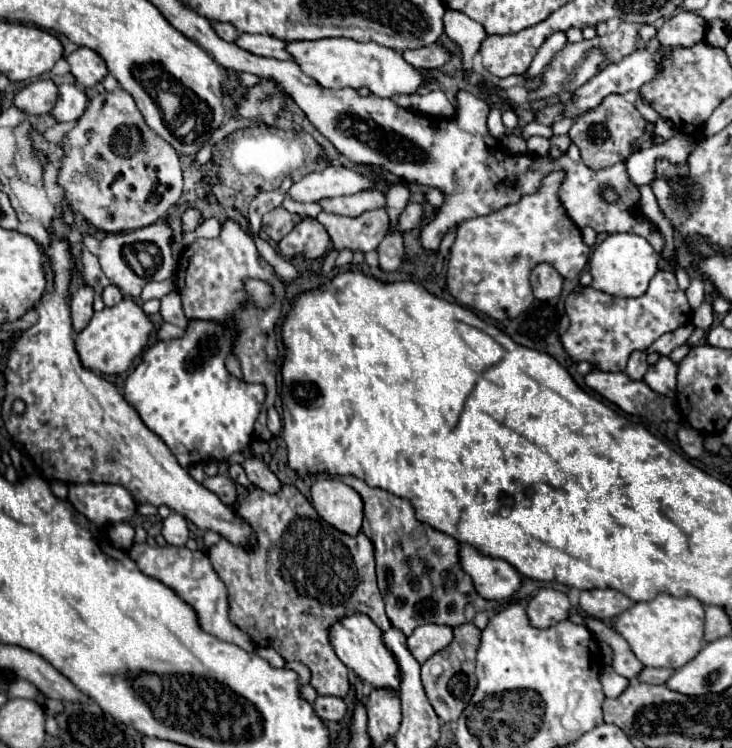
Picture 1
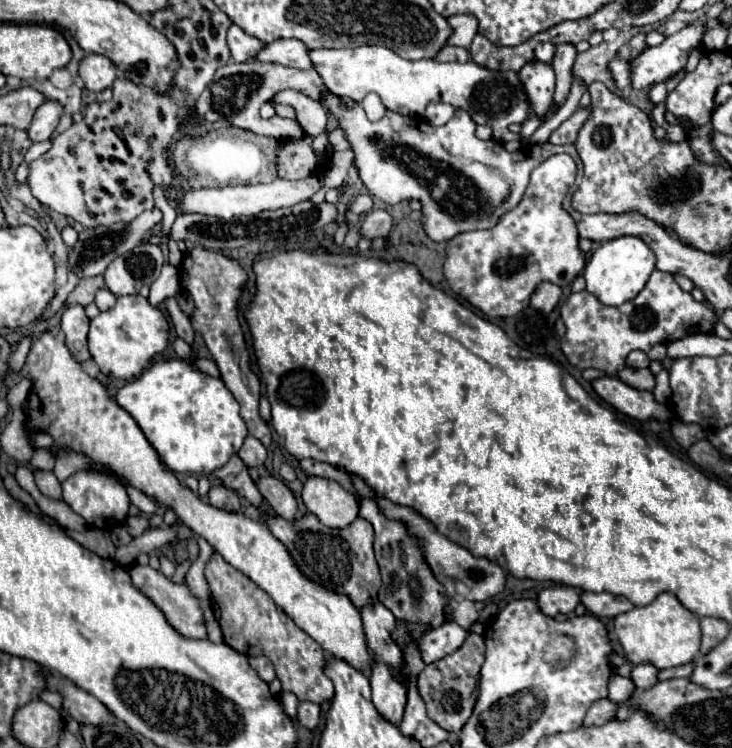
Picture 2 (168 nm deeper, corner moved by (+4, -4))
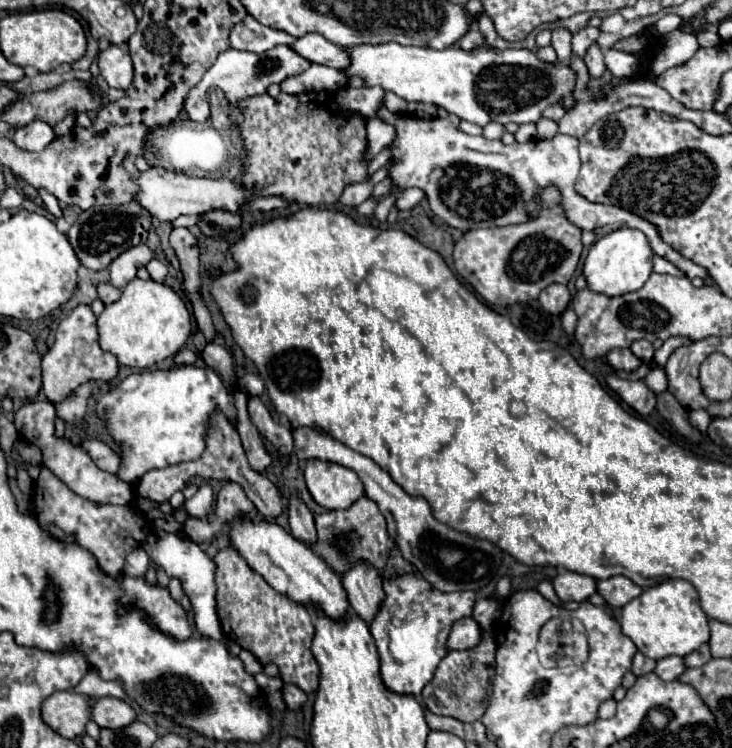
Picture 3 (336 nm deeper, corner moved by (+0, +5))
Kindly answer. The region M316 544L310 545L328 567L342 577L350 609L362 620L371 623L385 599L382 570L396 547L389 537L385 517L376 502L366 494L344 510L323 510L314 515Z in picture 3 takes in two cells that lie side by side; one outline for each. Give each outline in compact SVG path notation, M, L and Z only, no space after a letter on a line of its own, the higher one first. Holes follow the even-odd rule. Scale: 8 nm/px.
M366 494L358 498L344 510L323 510L314 515L316 526L316 544L310 545L328 567L342 576L358 561L366 561L382 573L391 552L396 547L394 539L389 537L385 517L376 502Z
M358 561L341 577L350 609L362 620L371 623L385 599L382 573L369 562Z

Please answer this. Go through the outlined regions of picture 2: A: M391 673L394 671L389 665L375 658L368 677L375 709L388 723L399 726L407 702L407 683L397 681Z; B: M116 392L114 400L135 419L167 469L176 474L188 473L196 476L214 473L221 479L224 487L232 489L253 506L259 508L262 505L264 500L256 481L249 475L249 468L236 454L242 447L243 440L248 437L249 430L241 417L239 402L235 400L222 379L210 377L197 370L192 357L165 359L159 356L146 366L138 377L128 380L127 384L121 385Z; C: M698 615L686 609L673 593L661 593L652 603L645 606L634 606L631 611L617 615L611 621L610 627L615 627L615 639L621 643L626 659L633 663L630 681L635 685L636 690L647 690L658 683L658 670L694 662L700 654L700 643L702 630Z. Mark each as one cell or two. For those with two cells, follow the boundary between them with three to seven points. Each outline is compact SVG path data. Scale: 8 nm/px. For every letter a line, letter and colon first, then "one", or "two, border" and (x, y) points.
A: one
B: two, border (235, 454), (224, 464), (213, 472)
C: two, border (633, 665), (648, 663), (658, 669)

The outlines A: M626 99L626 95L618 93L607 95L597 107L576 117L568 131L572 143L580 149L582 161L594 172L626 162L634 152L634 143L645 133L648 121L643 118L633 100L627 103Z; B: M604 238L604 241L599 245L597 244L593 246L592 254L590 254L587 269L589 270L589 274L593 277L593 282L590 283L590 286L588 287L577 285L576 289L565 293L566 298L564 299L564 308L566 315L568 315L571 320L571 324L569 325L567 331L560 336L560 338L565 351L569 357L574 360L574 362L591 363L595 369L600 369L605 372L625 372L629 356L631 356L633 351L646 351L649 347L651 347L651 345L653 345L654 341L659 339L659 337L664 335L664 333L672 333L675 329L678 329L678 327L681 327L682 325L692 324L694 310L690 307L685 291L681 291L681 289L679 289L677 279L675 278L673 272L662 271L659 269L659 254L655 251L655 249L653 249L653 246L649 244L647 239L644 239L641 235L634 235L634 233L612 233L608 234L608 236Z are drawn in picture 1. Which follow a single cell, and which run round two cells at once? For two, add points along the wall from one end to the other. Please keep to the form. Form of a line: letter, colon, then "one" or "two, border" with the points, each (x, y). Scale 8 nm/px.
A: one
B: two, border (660, 270), (648, 281), (647, 288), (638, 296), (615, 296), (592, 285), (590, 286)

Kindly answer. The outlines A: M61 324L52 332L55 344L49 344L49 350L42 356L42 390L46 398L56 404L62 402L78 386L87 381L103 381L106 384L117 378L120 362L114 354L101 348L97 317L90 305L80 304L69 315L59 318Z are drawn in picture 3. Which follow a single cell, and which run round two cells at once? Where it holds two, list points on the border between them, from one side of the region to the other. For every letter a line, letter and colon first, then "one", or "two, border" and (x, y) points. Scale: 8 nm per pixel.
A: one

